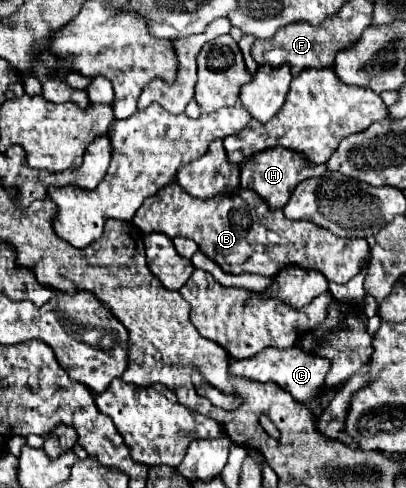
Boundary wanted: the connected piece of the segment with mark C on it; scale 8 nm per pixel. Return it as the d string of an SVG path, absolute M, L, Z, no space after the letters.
M289 347L289 349L263 349L257 355L243 359L243 361L231 361L229 363L229 375L231 377L243 377L243 379L253 379L259 383L275 383L283 391L287 391L295 401L309 401L319 397L319 389L323 387L325 375L329 371L329 361L319 359L313 355L305 355L299 347Z

